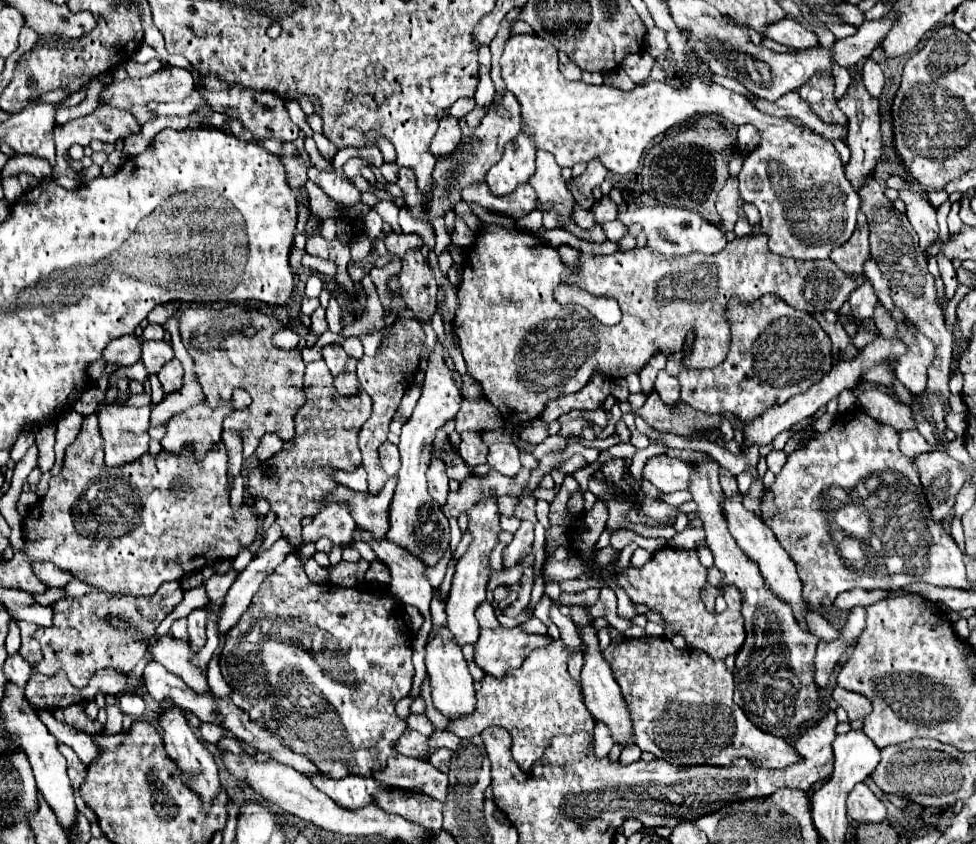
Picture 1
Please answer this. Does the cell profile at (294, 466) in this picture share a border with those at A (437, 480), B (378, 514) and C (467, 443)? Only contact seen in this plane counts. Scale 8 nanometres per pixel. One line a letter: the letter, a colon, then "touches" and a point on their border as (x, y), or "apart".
A: apart
B: touches (325, 497)
C: apart

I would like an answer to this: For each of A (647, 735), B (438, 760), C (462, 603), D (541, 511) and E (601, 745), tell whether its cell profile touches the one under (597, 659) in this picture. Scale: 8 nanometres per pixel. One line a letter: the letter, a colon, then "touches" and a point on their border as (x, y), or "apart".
A: touches (621, 695)
B: apart
C: apart
D: apart
E: touches (608, 729)

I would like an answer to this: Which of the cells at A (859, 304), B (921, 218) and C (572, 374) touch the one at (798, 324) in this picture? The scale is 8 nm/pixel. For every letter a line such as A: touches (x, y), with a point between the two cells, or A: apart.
A: apart
B: apart
C: touches (730, 327)

